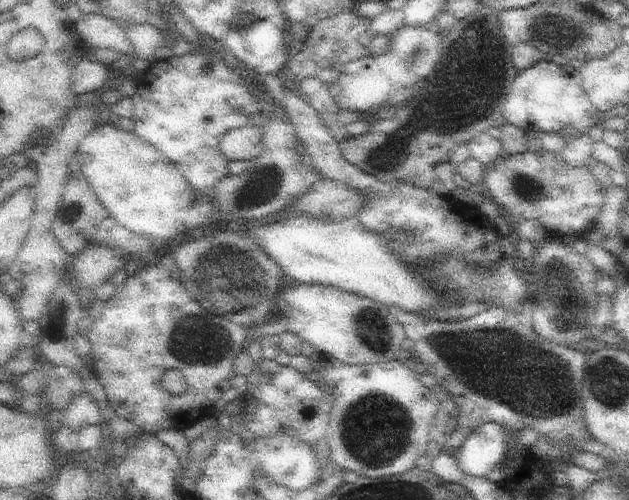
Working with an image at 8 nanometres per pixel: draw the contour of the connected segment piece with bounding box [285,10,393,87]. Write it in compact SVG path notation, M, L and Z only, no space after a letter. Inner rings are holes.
M348 10L340 12L327 20L318 20L316 25L310 28L302 51L289 58L285 72L290 77L296 76L296 80L301 82L307 77L315 77L330 87L339 82L340 76L350 62L374 56L377 49L380 54L386 53L392 40L393 34L375 33L368 18L360 14L357 16Z

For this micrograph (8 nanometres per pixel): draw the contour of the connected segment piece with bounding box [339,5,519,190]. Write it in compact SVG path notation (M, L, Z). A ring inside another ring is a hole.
M483 5L479 12L458 21L453 30L442 36L442 56L438 67L419 83L412 100L399 105L404 108L400 108L396 116L374 122L367 134L343 139L339 146L344 158L378 181L386 183L398 180L429 190L437 180L435 169L438 164L450 162L450 156L458 146L469 144L491 127L501 129L507 123L503 107L519 73L511 58L512 47L499 26L499 14L490 6Z

